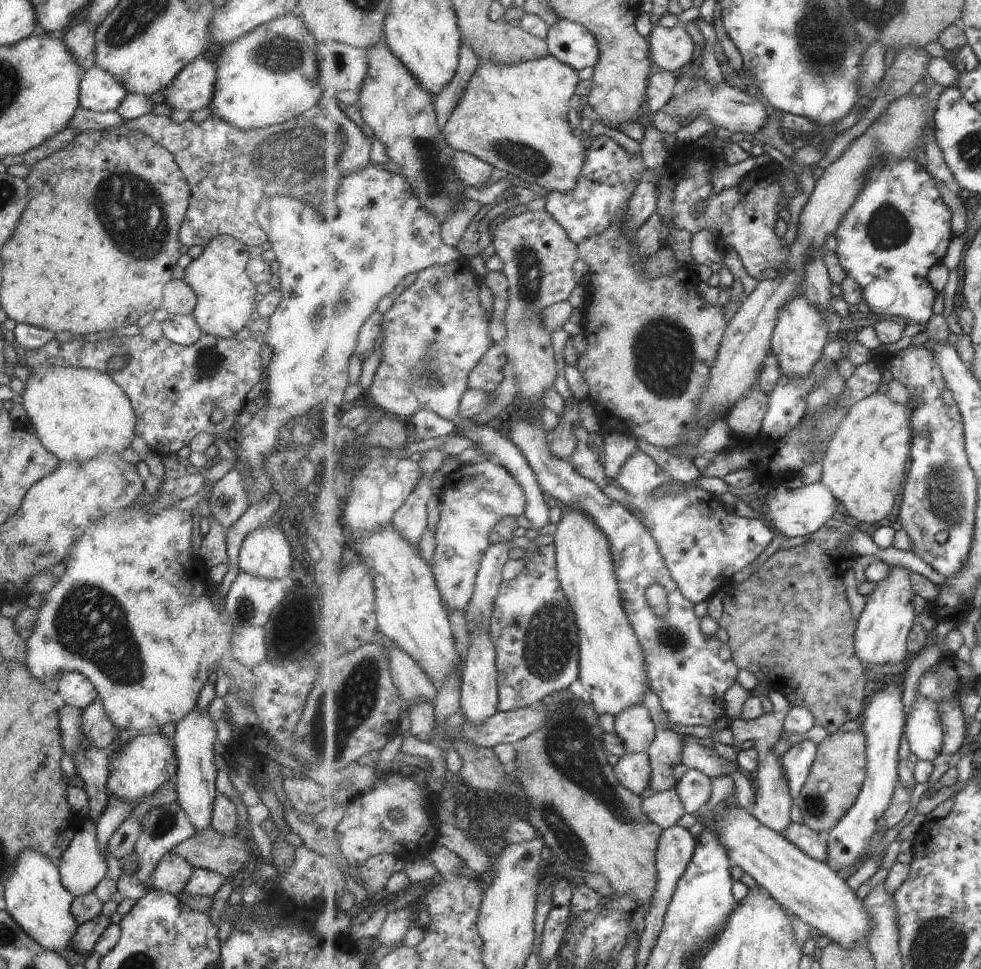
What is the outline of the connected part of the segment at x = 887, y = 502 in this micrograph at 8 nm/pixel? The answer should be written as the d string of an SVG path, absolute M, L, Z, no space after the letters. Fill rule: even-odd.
M872 394L870 397L855 403L841 423L836 437L830 444L830 452L821 461L824 468L822 481L833 493L833 496L841 502L842 508L856 520L865 524L879 524L883 522L895 508L897 498L893 496L897 488L897 476L905 476L907 472L907 460L912 451L914 432L911 426L911 414L906 404L899 404L889 400L884 394Z

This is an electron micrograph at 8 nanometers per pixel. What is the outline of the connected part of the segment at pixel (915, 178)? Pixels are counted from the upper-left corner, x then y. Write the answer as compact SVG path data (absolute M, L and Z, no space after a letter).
M913 159L879 162L836 232L836 255L847 276L861 285L873 313L901 316L909 324L925 324L938 300L928 274L949 250L953 236L951 210L937 188L938 179L925 166Z

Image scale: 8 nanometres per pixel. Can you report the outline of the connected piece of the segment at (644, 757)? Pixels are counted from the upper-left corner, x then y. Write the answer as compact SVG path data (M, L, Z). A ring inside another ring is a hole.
M629 753L614 766L614 771L631 792L645 797L650 792L652 764L650 756L645 753Z

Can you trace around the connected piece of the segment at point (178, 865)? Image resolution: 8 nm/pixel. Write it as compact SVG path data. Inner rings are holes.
M165 853L150 874L150 888L177 896L182 894L193 867L180 856Z

